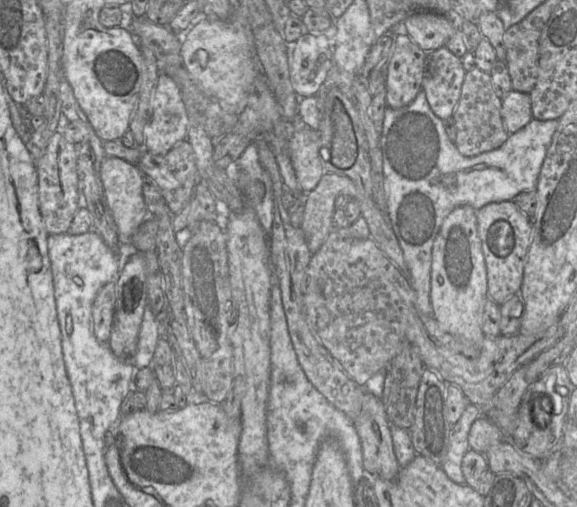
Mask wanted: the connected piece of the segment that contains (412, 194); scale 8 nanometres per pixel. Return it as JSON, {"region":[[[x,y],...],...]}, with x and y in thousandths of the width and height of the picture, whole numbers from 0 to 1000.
{"region":[[[733,178],[726,179],[711,205],[697,213],[669,211],[659,268],[669,383],[667,422],[698,497],[707,548],[719,574],[723,607],[730,617],[749,621],[745,590],[749,489],[771,430],[795,406],[811,404],[828,416],[847,400],[889,396],[899,381],[927,375],[938,327],[967,241],[964,235],[939,239],[924,233],[908,252],[884,264],[865,292],[808,310],[795,302],[787,280],[775,268],[768,237],[750,223]]]}

